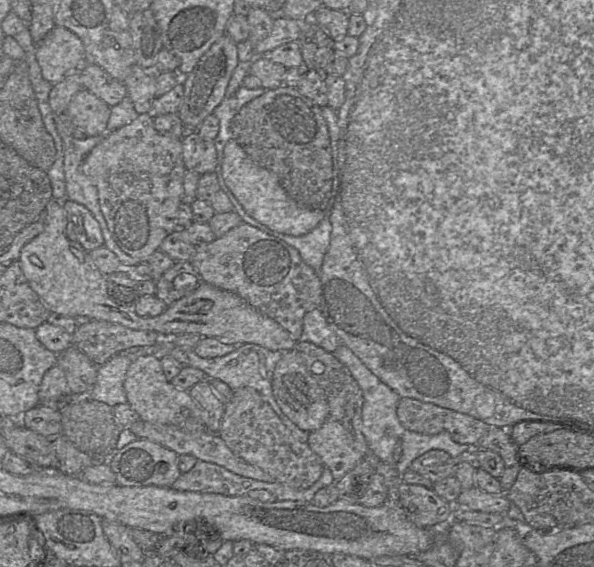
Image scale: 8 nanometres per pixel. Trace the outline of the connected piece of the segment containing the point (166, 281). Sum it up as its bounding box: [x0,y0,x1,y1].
[155,261,202,306]

